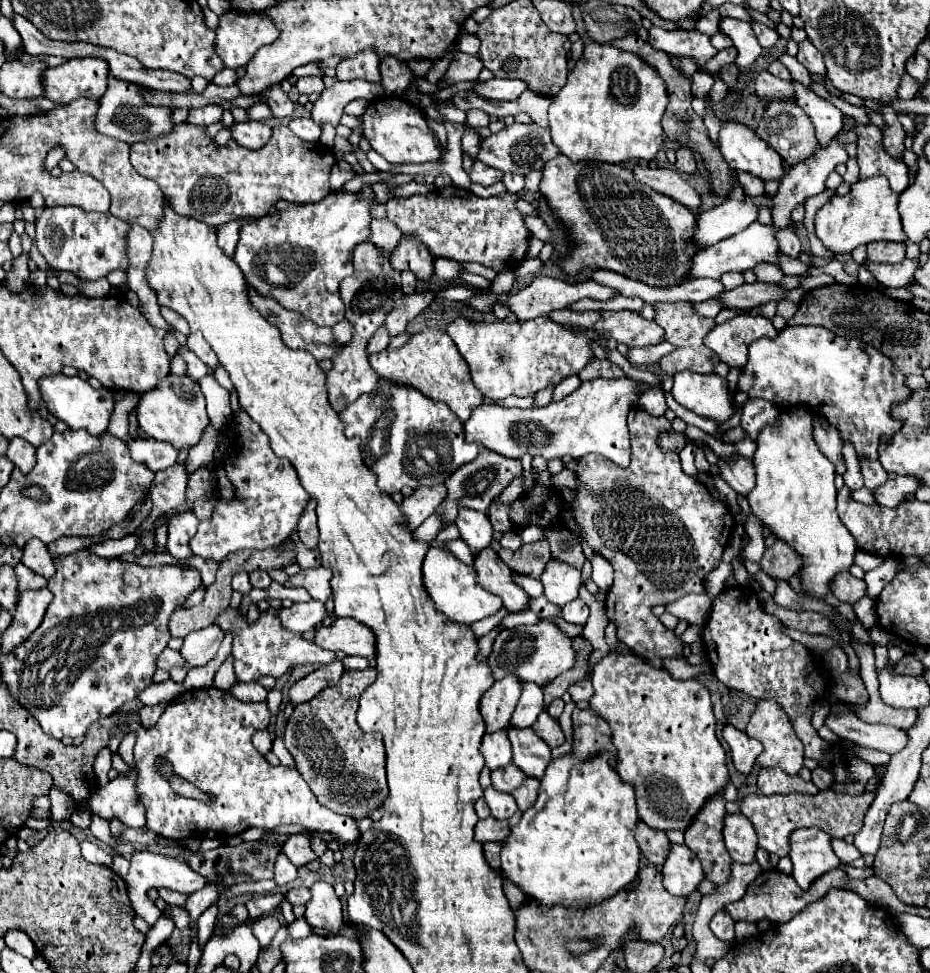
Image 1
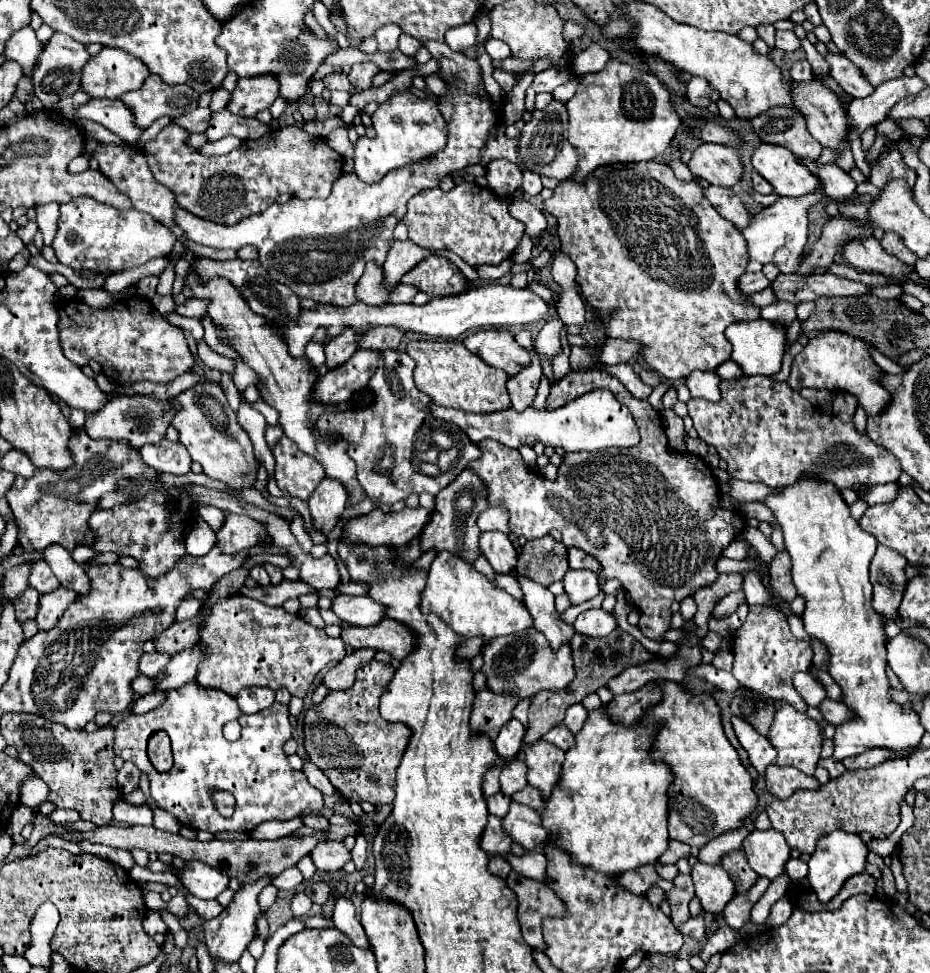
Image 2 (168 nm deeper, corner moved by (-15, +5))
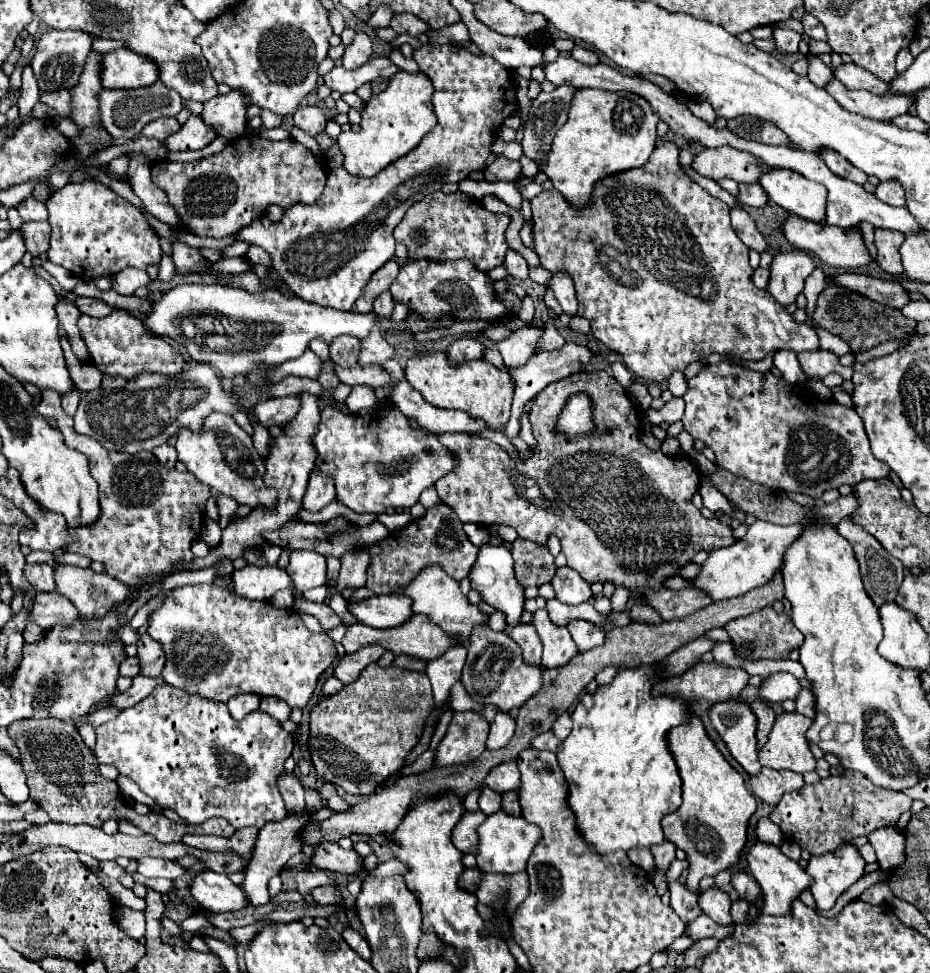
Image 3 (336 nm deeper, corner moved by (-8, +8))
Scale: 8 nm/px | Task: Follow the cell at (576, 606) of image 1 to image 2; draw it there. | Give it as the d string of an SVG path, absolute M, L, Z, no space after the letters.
M595 608L595 610L585 610L583 614L579 614L577 620L573 622L573 628L575 628L575 632L579 632L583 636L603 638L617 628L617 622L615 622L613 614L605 612L603 608Z

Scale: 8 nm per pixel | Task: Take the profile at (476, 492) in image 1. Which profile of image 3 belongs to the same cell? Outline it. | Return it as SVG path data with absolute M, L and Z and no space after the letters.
M438 503L432 509L426 511L422 519L414 519L406 527L392 531L388 539L376 543L370 549L370 567L368 567L368 583L366 587L376 593L392 593L398 587L404 587L416 573L420 573L428 565L442 565L448 575L452 575L456 581L464 579L470 571L470 567L476 561L478 547L470 543L468 535L464 533L464 523L456 517L454 509L448 507L446 503Z

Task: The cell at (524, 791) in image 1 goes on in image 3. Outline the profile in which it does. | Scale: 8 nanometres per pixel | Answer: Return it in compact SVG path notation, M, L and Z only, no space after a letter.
M508 791L502 795L502 809L514 817L518 817L522 813L522 807L518 803L518 793L516 791Z

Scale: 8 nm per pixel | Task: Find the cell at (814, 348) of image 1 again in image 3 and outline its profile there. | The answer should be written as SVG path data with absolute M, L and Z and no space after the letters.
M826 349L798 353L798 361L800 361L800 367L808 379L814 379L814 377L822 379L828 373L838 373L838 375L842 375L842 379L852 377L852 367L842 367L840 355L826 351Z

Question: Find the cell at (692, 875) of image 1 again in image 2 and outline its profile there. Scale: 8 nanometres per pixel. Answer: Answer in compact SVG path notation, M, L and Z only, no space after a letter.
M697 862L691 876L695 884L695 896L701 900L705 912L723 912L727 902L735 896L735 886L723 866L709 866Z

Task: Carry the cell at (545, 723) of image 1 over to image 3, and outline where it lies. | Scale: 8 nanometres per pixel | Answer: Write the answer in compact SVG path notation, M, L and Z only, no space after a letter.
M546 731L542 735L538 735L534 741L532 741L532 747L536 749L546 749L546 751L554 751L558 753L562 749L562 741L552 733L552 731Z

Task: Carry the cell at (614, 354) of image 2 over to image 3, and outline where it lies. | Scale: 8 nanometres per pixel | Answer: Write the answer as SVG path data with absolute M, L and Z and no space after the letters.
M566 343L562 349L542 351L542 353L538 353L538 355L532 355L530 361L528 361L526 365L518 367L518 369L508 369L510 375L512 375L514 381L516 381L516 391L514 391L511 416L504 428L506 437L513 440L518 436L521 413L523 413L526 403L528 403L530 399L534 399L534 395L538 395L546 385L550 385L550 383L554 383L554 381L560 381L560 379L564 379L564 377L580 371L582 365L586 365L592 357L594 357L594 351L592 351L592 349L588 349L588 347L584 347L584 345L576 345L576 343Z

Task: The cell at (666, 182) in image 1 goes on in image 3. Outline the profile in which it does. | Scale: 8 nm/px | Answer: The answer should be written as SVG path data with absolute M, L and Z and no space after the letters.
M732 207L730 217L732 217L732 227L734 227L736 235L742 239L744 245L748 245L748 249L754 249L758 253L768 249L766 239L756 229L756 223L754 223L752 215L744 207Z

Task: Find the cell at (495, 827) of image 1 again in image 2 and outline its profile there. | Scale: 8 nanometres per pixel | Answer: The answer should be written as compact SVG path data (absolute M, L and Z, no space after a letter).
M489 816L479 844L487 854L507 854L511 850L511 840L501 830L501 818Z

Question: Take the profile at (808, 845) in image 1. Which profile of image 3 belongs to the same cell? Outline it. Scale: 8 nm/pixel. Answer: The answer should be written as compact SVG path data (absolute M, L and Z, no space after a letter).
M842 843L836 851L828 851L824 855L812 855L806 873L814 881L810 891L818 909L832 909L840 893L862 877L864 867L866 861L852 843Z

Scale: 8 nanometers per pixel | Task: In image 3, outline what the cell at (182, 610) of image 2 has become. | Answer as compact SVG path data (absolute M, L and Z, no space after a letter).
M124 625L124 627L116 629L114 633L116 633L116 637L122 639L126 645L136 645L136 643L138 643L138 633L136 633L130 625Z

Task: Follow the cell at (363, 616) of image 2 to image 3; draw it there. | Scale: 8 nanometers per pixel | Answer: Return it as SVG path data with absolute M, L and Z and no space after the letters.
M372 595L362 601L348 601L348 613L368 627L390 629L392 625L400 625L404 617L412 615L412 601L408 597L394 595Z

